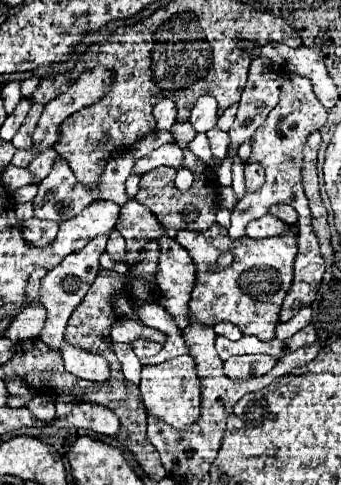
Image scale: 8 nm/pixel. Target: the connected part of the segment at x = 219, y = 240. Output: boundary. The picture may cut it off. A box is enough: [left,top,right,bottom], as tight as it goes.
[180,223,296,341]

